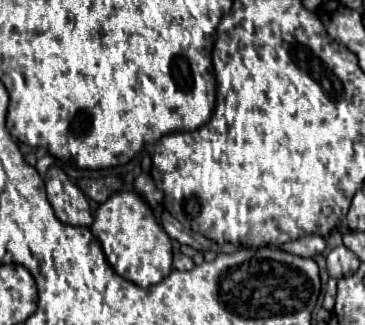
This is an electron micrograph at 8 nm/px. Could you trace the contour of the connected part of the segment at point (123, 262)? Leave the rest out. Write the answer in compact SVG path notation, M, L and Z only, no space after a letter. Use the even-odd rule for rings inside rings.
M119 191L111 195L93 215L93 225L89 227L97 237L107 263L125 281L139 287L149 287L159 283L171 273L171 239L163 227L155 221L153 209L135 191Z

